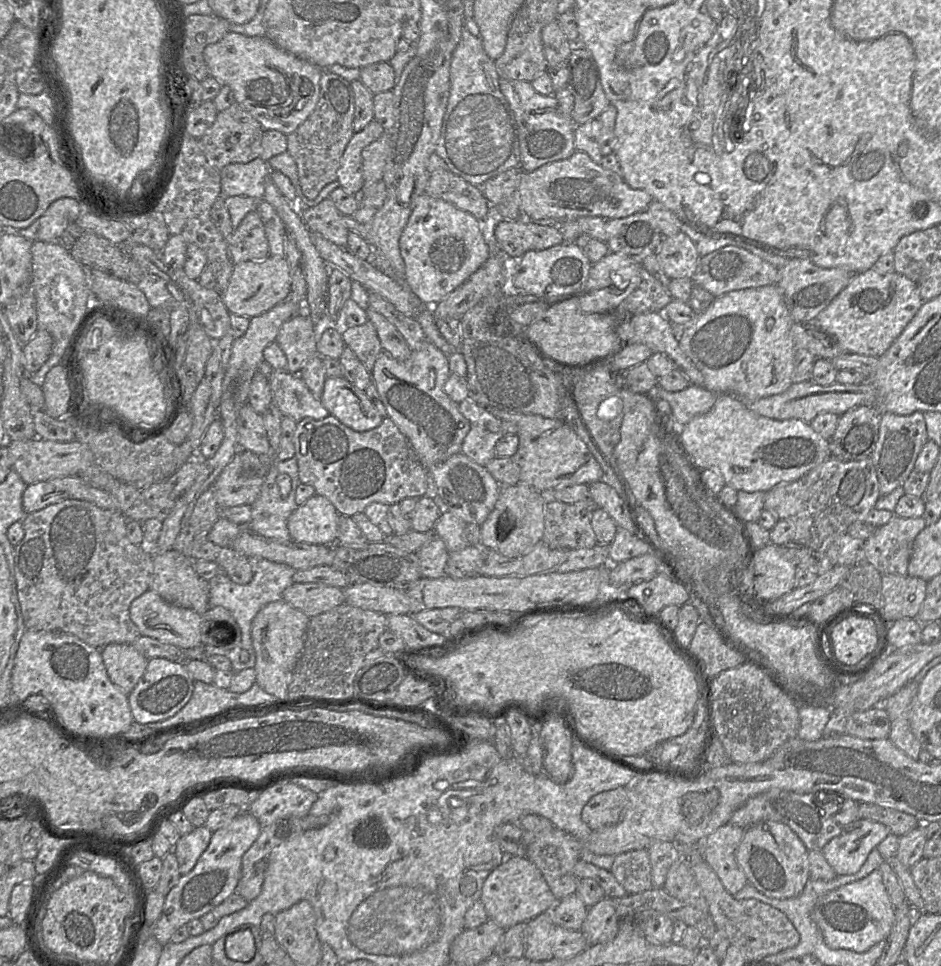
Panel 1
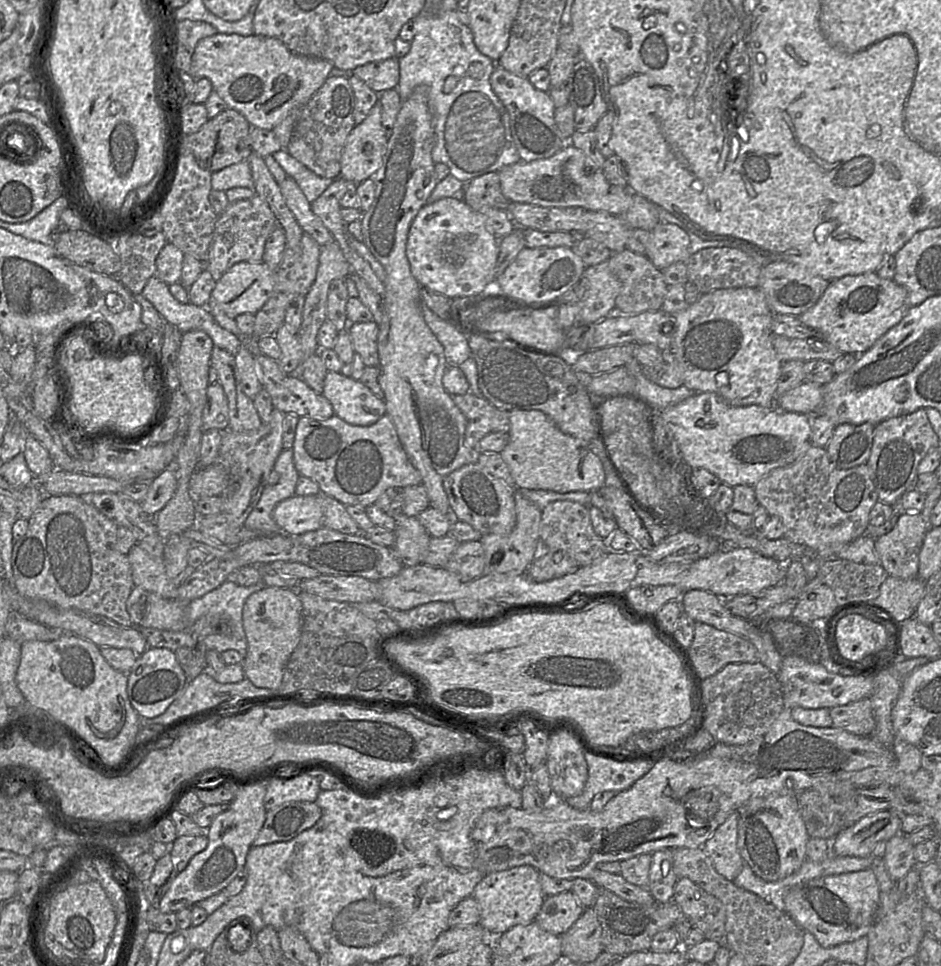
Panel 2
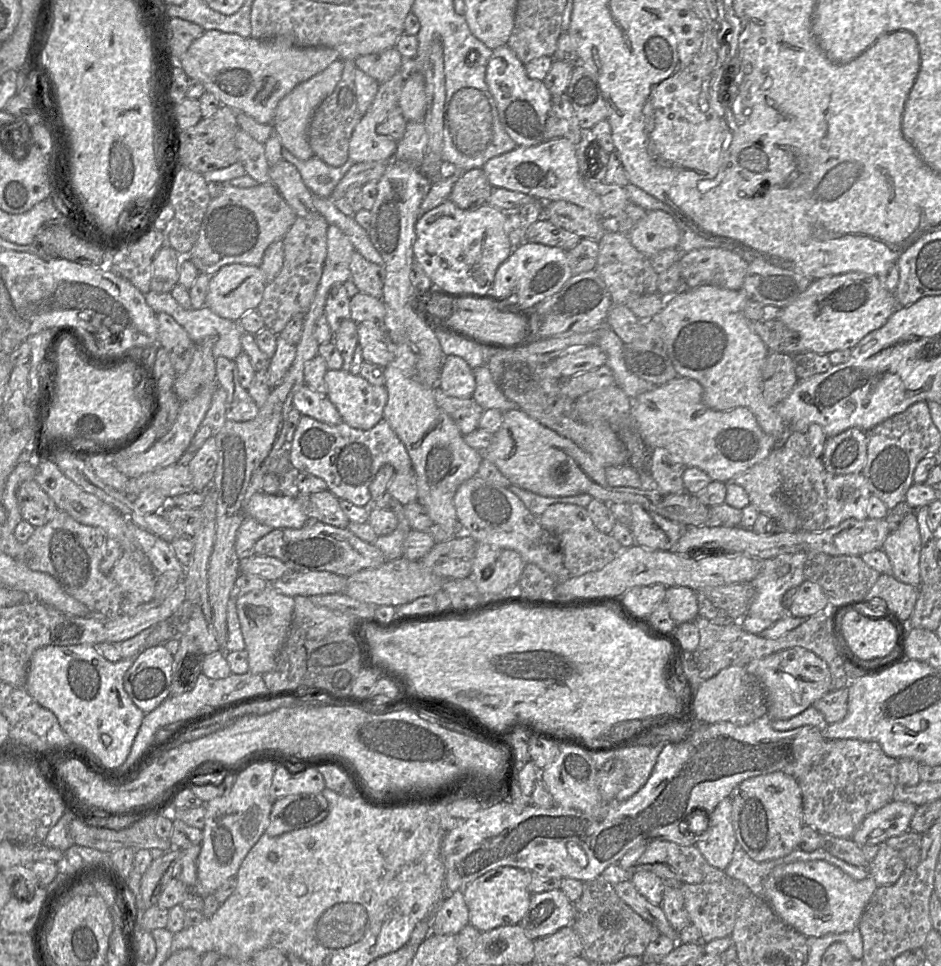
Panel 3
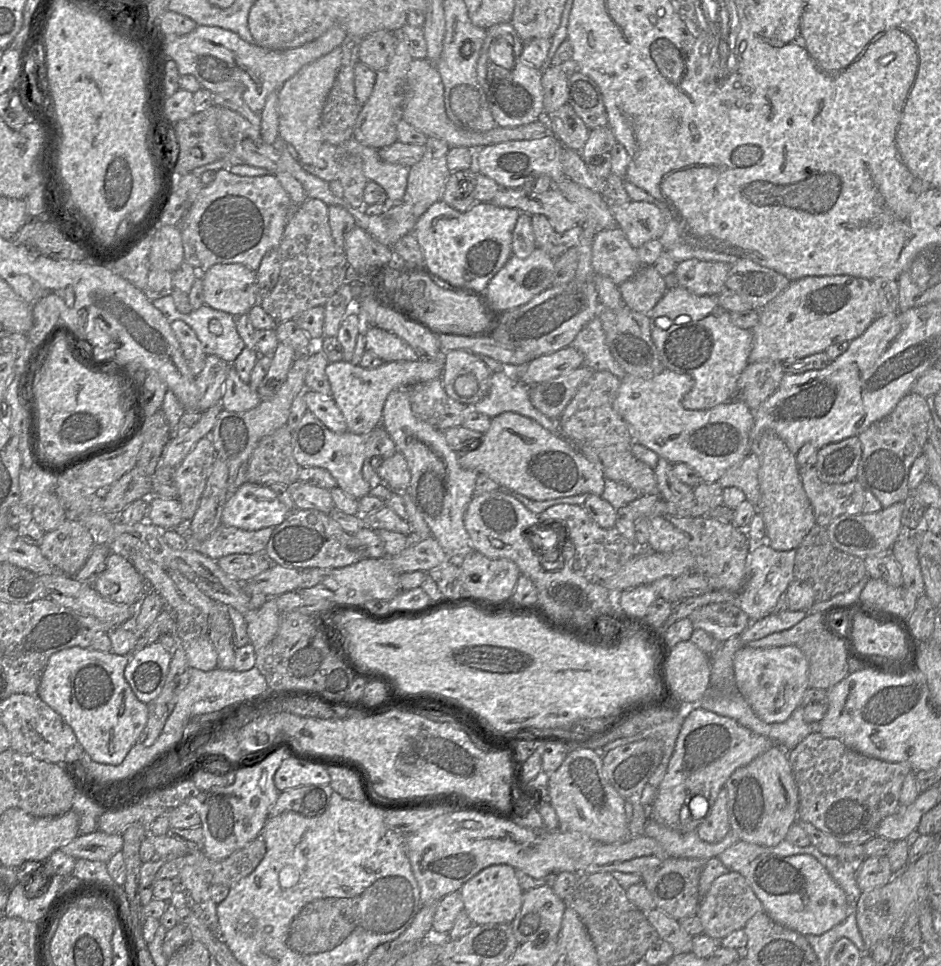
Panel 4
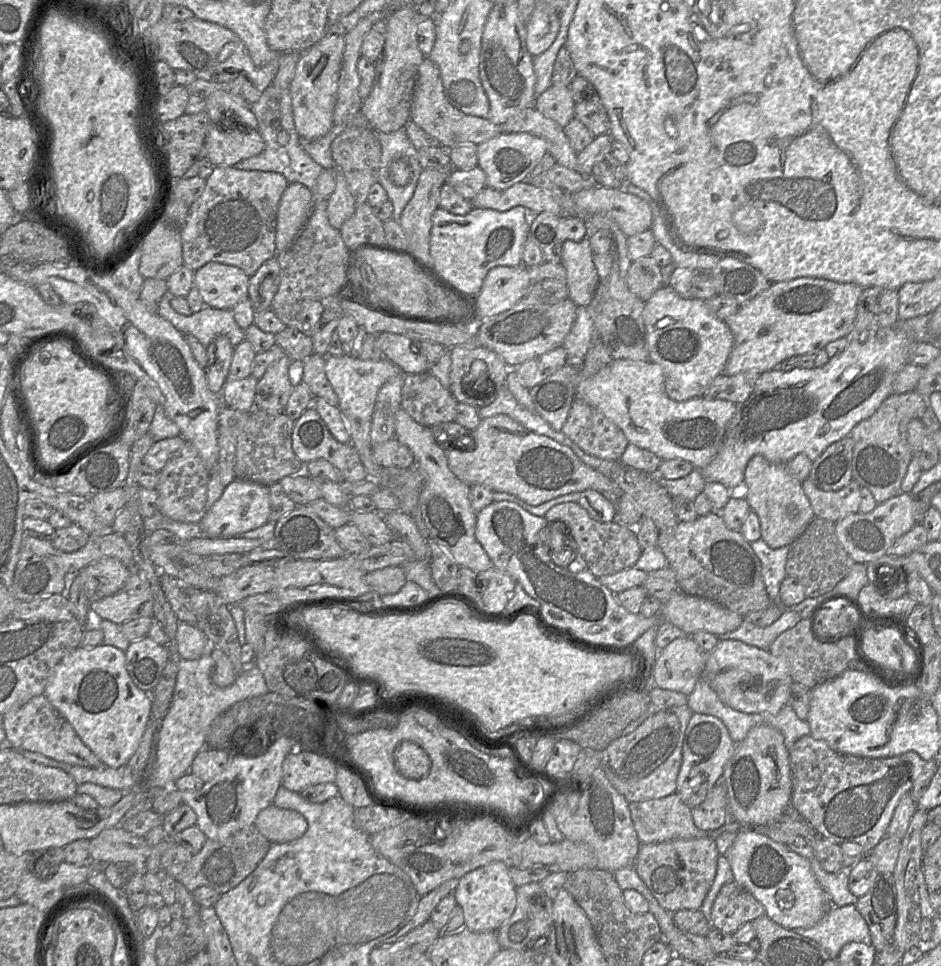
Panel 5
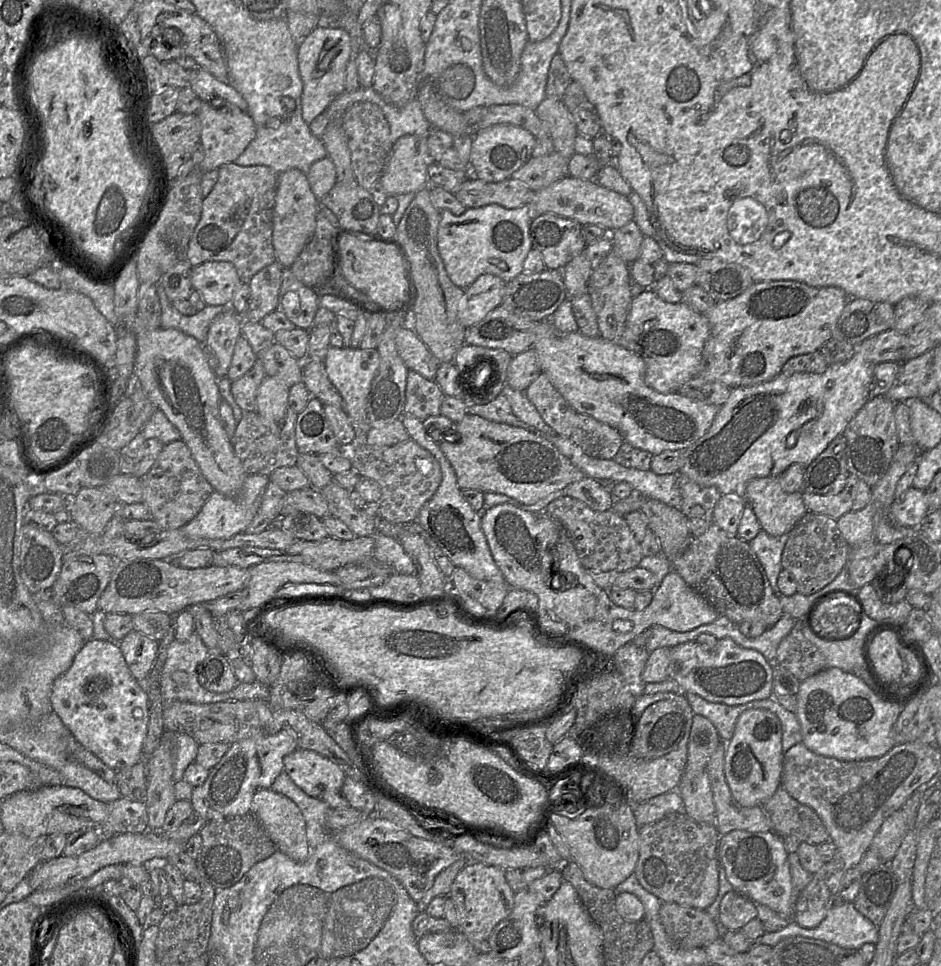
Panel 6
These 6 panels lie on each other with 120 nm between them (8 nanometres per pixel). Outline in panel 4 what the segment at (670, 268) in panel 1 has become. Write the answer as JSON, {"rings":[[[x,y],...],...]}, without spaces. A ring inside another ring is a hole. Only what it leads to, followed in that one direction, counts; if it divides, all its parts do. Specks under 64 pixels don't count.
{"rings":[[[630,201],[621,205],[609,203],[609,208],[616,225],[634,249],[650,240],[658,240],[664,233],[665,213],[655,204]]]}

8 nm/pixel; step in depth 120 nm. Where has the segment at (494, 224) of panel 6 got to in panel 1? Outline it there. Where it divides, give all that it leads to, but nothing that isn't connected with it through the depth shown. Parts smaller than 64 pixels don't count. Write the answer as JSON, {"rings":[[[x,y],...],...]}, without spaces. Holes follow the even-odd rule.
{"rings":[[[427,194],[414,201],[399,247],[405,262],[404,283],[425,306],[435,306],[475,273],[491,256],[482,224],[470,213]]]}

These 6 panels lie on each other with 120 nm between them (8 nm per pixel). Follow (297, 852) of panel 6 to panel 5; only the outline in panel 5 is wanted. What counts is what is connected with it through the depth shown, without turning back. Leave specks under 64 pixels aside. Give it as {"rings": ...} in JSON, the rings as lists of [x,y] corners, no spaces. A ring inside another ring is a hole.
{"rings":[[[269,805],[256,817],[255,826],[270,843],[287,843],[302,837],[308,828],[305,817],[297,811]]]}

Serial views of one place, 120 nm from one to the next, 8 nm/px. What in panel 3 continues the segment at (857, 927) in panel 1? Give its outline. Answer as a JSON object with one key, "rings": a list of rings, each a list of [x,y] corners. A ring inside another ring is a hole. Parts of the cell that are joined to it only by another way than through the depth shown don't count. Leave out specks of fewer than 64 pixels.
{"rings":[[[823,860],[796,861],[775,867],[765,878],[764,898],[787,925],[806,937],[855,929],[878,885],[870,876],[855,880]]]}

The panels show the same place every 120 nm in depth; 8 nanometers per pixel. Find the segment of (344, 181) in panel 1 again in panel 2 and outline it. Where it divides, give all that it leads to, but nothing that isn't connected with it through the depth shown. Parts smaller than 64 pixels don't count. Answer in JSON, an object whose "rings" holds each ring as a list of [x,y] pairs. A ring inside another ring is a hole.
{"rings":[[[377,101],[368,116],[349,134],[341,155],[341,179],[358,185],[373,178],[380,168],[389,138],[381,123],[381,113],[382,107]]]}

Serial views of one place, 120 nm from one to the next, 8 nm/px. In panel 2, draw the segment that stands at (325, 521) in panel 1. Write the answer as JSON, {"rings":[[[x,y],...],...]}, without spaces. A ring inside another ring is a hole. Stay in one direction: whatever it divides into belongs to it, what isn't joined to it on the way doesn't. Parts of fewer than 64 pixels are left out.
{"rings":[[[321,493],[314,496],[294,495],[279,502],[273,518],[282,532],[299,535],[323,527]]]}

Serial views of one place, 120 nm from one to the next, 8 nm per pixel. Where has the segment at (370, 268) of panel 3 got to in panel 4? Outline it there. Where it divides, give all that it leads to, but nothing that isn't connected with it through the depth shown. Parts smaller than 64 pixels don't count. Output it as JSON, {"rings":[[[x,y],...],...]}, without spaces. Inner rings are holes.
{"rings":[[[355,226],[346,237],[344,252],[351,271],[359,276],[371,267],[385,267],[392,257],[391,248],[358,226]]]}

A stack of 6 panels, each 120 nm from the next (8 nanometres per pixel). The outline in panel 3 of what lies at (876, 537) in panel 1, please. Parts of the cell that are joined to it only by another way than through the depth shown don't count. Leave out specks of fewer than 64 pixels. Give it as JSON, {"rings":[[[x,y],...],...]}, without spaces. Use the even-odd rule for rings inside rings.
{"rings":[[[916,513],[908,515],[898,529],[889,533],[881,549],[887,554],[891,574],[897,580],[920,587],[921,538]]]}

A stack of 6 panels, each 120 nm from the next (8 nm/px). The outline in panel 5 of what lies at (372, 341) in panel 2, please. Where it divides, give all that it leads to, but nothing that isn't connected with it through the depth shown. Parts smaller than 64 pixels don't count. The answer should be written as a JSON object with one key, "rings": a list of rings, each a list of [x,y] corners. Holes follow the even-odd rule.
{"rings":[[[394,333],[377,335],[383,357],[394,363],[403,374],[421,374],[428,372],[428,362],[416,342]]]}

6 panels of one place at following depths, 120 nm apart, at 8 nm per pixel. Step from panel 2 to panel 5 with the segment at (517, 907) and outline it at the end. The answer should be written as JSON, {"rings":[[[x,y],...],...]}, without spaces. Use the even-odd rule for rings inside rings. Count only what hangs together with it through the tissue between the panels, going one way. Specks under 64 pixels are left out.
{"rings":[[[492,862],[465,874],[458,880],[453,895],[463,911],[465,927],[474,932],[496,931],[516,908],[516,887],[503,862]]]}

